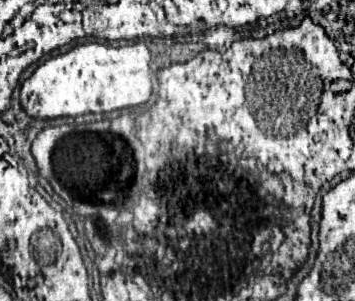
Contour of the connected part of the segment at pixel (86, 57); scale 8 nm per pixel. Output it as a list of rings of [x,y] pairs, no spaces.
[[[145,41],[123,47],[103,43],[77,45],[69,53],[51,57],[35,69],[35,73],[21,85],[21,105],[27,115],[37,119],[77,117],[143,105],[153,91],[149,63],[151,53]]]

